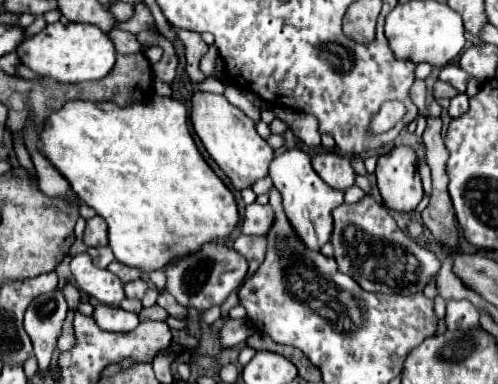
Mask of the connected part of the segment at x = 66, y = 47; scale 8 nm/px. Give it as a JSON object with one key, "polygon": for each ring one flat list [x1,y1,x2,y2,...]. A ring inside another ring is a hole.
{"polygon":[[54,23,46,25,32,39,24,41,18,47,18,55,22,65,30,67,34,73,42,77,52,77,62,83,80,83,80,81,96,81,106,77,116,63,116,47,108,33,94,25,86,23]]}

